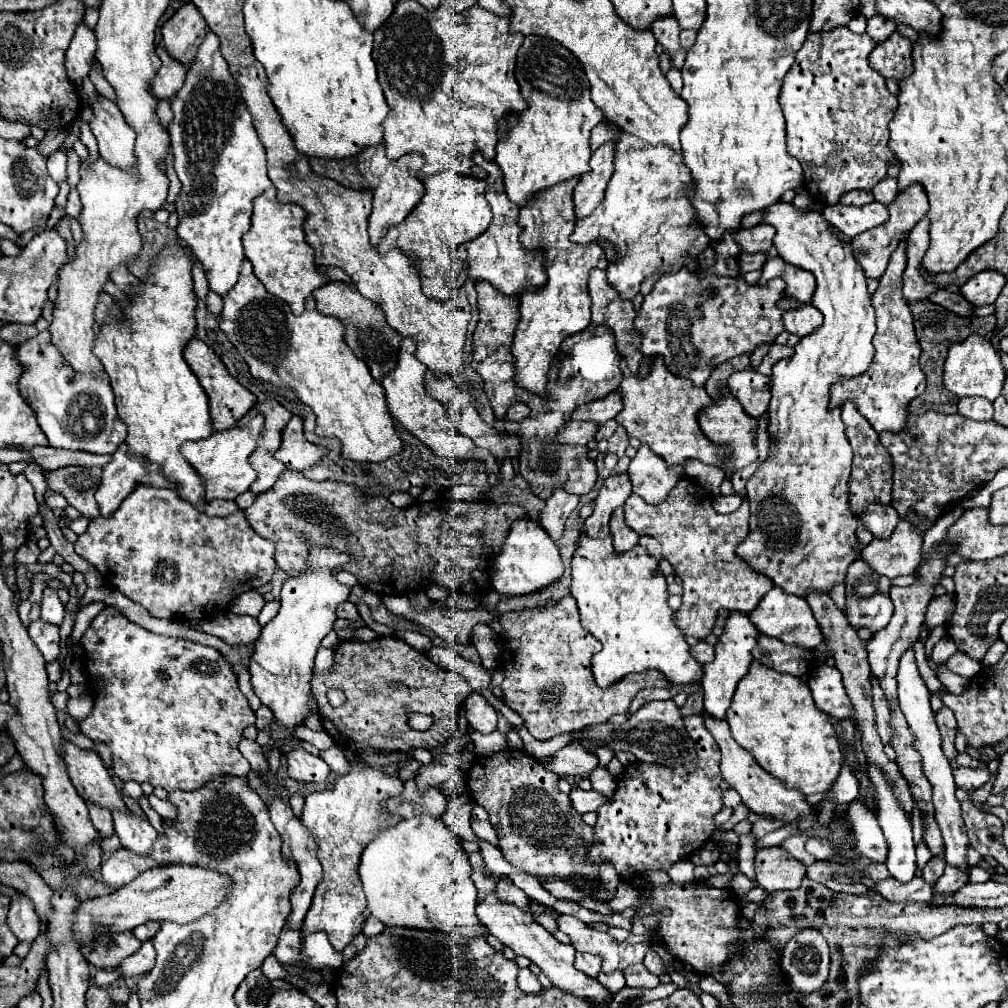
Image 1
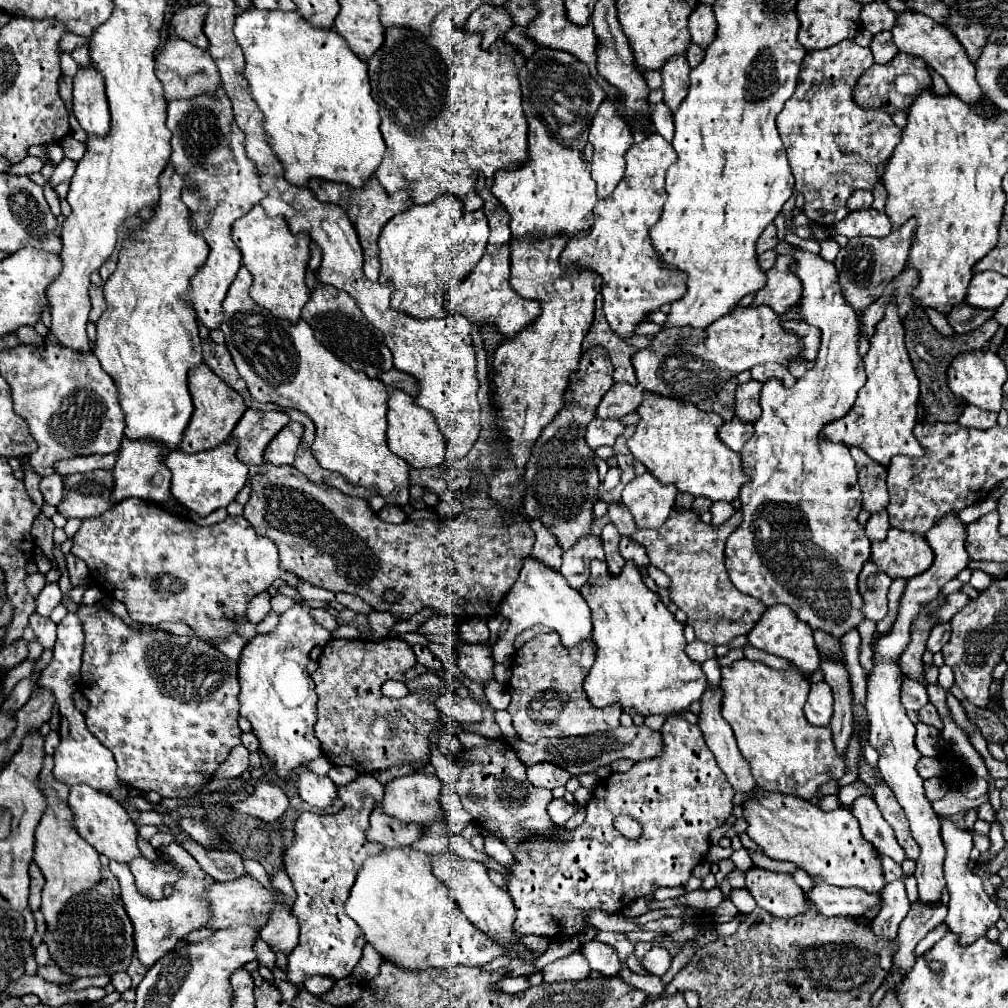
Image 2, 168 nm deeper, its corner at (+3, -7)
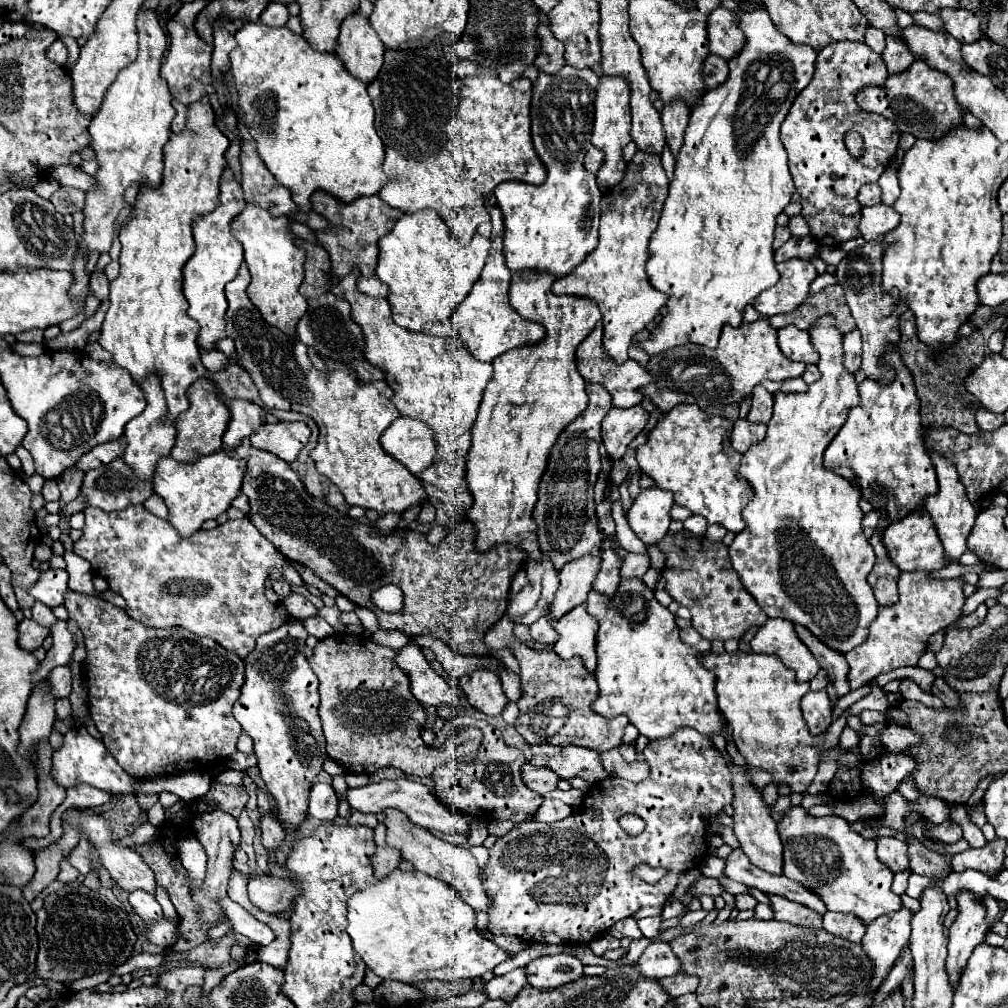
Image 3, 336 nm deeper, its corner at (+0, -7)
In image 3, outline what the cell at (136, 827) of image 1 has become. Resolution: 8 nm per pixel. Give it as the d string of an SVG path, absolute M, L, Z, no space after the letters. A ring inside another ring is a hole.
M133 891L129 895L129 903L133 905L133 909L141 915L143 921L149 921L149 919L161 919L163 917L163 911L161 911L161 905L159 901L155 899L153 893L147 893L147 891Z

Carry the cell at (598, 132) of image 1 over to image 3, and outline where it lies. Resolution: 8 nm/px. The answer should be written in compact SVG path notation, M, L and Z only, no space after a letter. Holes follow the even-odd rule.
M591 147L591 149L587 151L587 155L585 155L585 167L587 167L587 171L597 173L597 169L601 167L601 163L603 163L603 153L601 153L599 149Z

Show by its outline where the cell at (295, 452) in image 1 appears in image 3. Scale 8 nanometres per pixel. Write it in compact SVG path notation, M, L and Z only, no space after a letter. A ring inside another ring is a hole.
M273 423L263 425L255 435L251 435L251 445L263 451L269 451L277 455L279 459L293 463L299 455L299 451L309 441L309 427L305 423Z

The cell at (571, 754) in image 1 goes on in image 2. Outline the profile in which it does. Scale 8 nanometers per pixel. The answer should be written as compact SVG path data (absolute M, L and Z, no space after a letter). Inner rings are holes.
M538 763L538 765L532 765L526 769L526 775L528 775L528 781L534 785L534 787L546 787L546 789L554 789L554 787L562 787L566 785L566 781L570 779L570 775L552 765L552 763Z

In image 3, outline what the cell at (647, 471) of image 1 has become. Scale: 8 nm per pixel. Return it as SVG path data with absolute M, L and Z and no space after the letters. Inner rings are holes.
M647 487L635 497L633 507L627 513L629 527L645 545L655 545L659 539L663 539L663 535L669 529L671 523L669 511L673 505L675 499L671 491Z

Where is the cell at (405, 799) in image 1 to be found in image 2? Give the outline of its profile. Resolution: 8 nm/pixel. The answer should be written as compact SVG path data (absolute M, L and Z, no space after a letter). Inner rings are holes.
M376 807L374 813L370 815L370 829L366 833L368 833L368 841L380 843L384 849L394 849L418 841L420 825L400 823L398 819L388 817L386 813L382 813L380 807Z

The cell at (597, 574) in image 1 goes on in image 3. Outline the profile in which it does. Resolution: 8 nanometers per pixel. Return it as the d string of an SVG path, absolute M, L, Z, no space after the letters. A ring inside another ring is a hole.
M623 579L615 597L591 591L587 611L599 623L595 671L599 697L591 703L593 711L607 719L625 713L651 741L667 737L683 725L703 735L721 731L715 675L703 667L701 655L681 641L675 615L655 599L643 579ZM633 597L643 601L641 613L627 613L627 603Z

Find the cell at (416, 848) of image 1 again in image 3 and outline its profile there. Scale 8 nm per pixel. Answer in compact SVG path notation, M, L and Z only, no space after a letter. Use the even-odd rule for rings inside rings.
M395 869L377 883L357 891L347 901L347 933L353 939L355 951L381 979L393 979L401 983L419 983L425 979L455 981L455 979L475 979L485 971L495 969L513 953L503 951L491 939L483 937L475 927L475 913L467 903L459 899L459 893L445 881L429 877L419 871Z

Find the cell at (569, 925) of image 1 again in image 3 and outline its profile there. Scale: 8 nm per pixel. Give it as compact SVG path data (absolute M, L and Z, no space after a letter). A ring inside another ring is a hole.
M655 941L651 943L643 955L639 957L639 961L633 965L637 973L641 973L643 977L651 977L651 979L663 979L669 975L675 975L681 967L677 955L671 951L669 943L663 941Z

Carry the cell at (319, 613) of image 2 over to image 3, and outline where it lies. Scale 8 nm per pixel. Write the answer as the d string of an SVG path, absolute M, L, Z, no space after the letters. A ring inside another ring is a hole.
M295 593L291 595L291 599L283 601L283 605L287 607L287 611L291 611L291 615L295 619L309 619L309 617L315 617L319 613L319 609L311 601L307 601L305 597L295 595Z

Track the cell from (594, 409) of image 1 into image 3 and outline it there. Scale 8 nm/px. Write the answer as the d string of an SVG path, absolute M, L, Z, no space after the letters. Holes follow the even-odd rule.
M765 317L753 323L741 323L739 327L725 325L721 329L719 345L711 351L709 347L683 343L671 347L659 355L653 355L649 369L667 369L667 389L661 389L657 383L645 387L645 397L653 401L663 413L673 409L679 403L695 403L701 409L709 405L729 405L741 403L745 395L751 395L753 387L765 379L785 381L791 377L801 377L805 371L803 363L791 361L783 355L777 345L777 329L769 325Z

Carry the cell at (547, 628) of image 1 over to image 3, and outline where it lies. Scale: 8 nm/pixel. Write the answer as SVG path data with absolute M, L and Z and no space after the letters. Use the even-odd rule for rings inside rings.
M504 615L484 636L487 647L513 649L519 661L519 677L523 695L517 701L519 717L515 721L515 729L525 737L529 745L583 745L599 751L607 751L611 747L621 745L623 729L629 723L627 715L617 715L613 719L603 719L599 713L591 709L599 689L595 675L587 671L579 657L561 659L553 649L535 651L531 647L521 645L513 634L514 622Z

